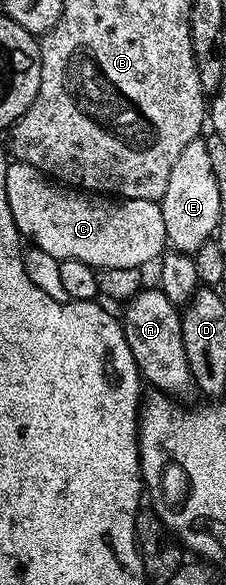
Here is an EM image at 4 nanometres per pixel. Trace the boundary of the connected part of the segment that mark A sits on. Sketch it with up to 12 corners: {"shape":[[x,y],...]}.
{"shape":[[159,287],[128,300],[123,334],[143,381],[193,385],[181,313]]}

